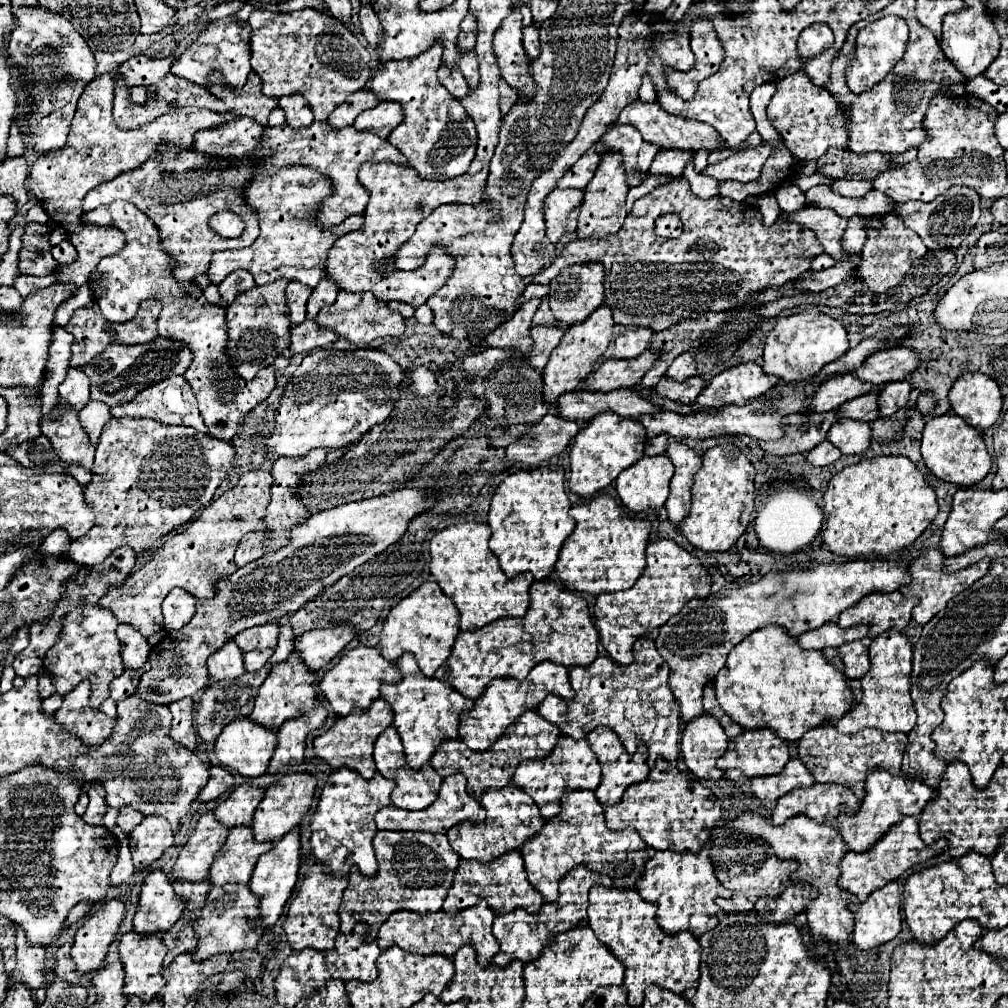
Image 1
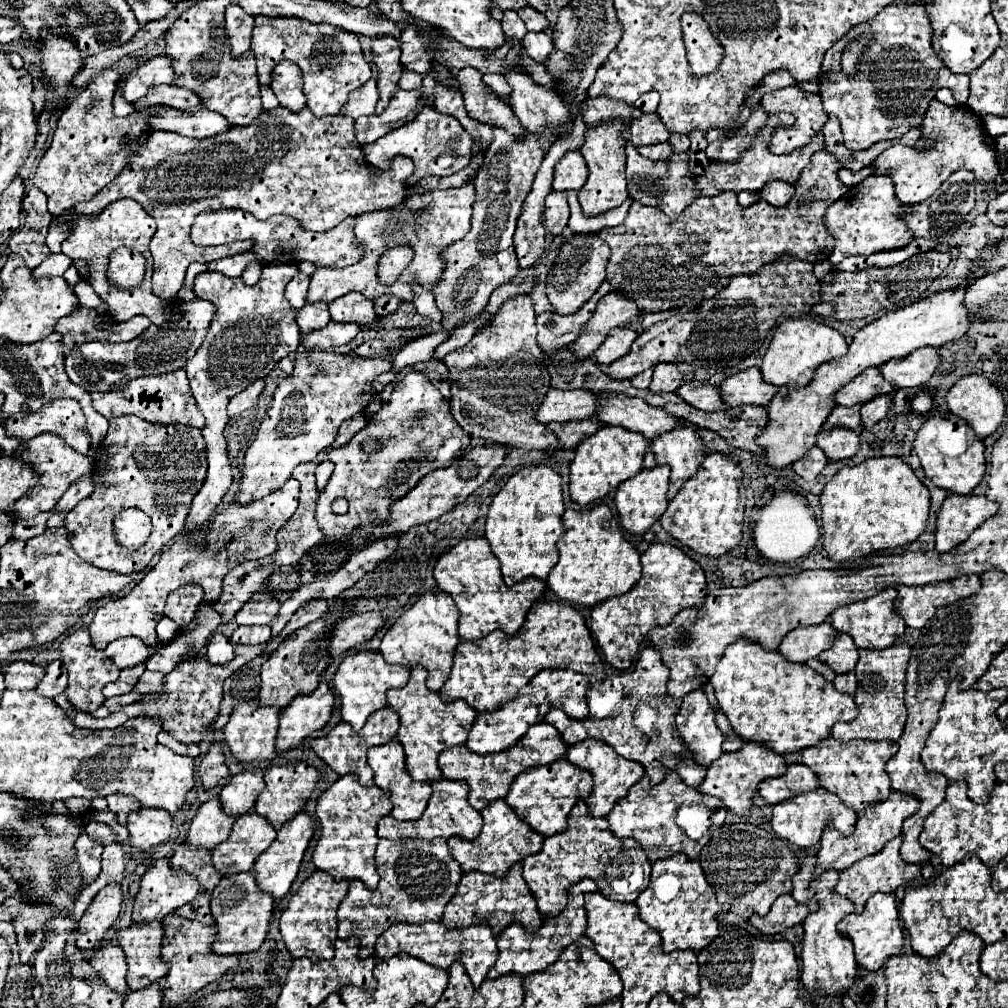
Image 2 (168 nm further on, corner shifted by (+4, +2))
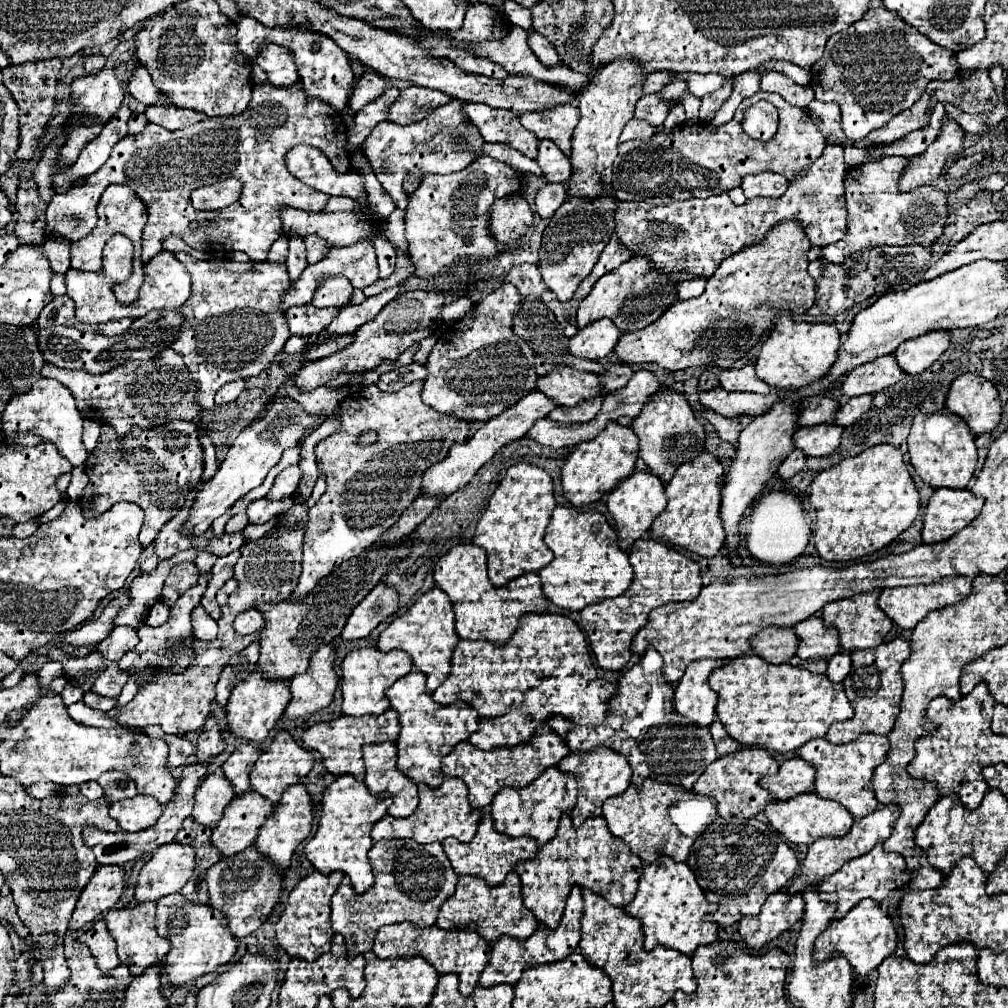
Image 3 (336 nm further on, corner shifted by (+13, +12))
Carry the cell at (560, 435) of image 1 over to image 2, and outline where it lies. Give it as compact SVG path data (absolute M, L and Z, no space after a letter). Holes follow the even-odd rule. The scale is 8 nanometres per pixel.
M585 418L585 420L571 420L571 422L551 422L547 424L547 430L553 430L559 438L559 442L563 444L563 448L575 448L583 438L587 436L593 436L603 424L599 422L593 422L591 418Z

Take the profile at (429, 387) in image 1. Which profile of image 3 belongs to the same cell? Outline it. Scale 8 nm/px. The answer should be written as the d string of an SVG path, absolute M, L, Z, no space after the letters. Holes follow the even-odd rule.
M422 380L410 382L398 392L382 392L376 384L358 390L356 394L344 398L340 404L342 426L336 434L328 436L316 446L316 462L326 472L326 492L320 500L308 510L308 528L304 534L304 560L300 582L292 592L292 600L304 600L314 586L318 586L334 568L338 568L344 560L356 558L362 550L370 548L382 534L382 530L390 528L402 510L406 510L416 498L420 490L420 478L428 466L446 458L448 450L456 442L466 442L470 438L470 424L466 420L438 414L434 408L422 402ZM364 430L376 430L378 442L372 446L358 446L358 434Z

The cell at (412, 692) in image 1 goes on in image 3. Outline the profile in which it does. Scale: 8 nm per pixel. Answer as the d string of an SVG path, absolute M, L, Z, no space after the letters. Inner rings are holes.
M412 670L410 674L398 678L388 690L386 696L390 700L390 706L400 716L400 734L396 740L398 748L398 770L412 778L416 784L424 782L428 786L440 786L444 774L440 770L440 760L448 754L450 748L454 748L458 742L468 740L468 736L478 728L478 712L466 702L458 700L448 706L442 706L432 700L432 696L426 692L426 676L418 670Z

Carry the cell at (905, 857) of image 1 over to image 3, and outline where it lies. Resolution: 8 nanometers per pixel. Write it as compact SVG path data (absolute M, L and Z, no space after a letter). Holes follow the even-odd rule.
M878 842L868 854L858 856L858 858L846 862L846 866L842 866L838 872L826 876L826 878L822 880L822 884L818 886L818 890L820 890L822 898L824 898L824 892L836 896L838 910L836 910L834 918L842 918L842 916L844 916L846 912L850 912L862 898L872 898L872 900L876 900L876 902L884 902L884 900L888 898L890 890L908 884L912 876L906 874L904 870L906 870L904 858L902 858L900 854L884 852L882 842Z

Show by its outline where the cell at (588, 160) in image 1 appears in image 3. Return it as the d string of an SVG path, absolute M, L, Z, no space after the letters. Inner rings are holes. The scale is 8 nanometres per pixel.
M540 140L538 164L548 182L568 182L572 176L570 158L550 140Z

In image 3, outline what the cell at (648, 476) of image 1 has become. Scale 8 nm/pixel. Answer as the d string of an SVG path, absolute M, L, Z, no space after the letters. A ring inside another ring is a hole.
M634 470L628 478L620 480L616 484L616 488L608 494L608 512L612 514L614 522L616 522L616 532L618 532L618 546L622 550L628 550L634 540L642 538L646 534L646 530L652 526L654 518L666 508L666 494L664 494L664 484L660 482L660 478L656 474L652 474L650 470Z

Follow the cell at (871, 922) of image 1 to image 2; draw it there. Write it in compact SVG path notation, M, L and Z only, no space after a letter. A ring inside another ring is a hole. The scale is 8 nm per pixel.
M873 894L867 904L863 914L849 914L841 920L841 924L837 926L837 930L851 938L853 946L855 946L855 958L859 962L861 968L865 970L879 970L891 956L901 954L903 948L903 932L899 926L899 912L897 912L897 904L895 904L895 894Z

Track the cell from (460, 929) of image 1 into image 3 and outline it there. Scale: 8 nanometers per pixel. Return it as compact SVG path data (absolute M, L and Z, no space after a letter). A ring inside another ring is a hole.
M398 922L398 924L382 926L376 932L372 950L378 958L422 956L440 974L456 972L460 976L460 992L464 996L468 996L474 990L484 966L490 960L490 944L480 934L474 934L474 930L444 930L444 928L438 928L438 926L420 928L420 926L414 926L412 922Z

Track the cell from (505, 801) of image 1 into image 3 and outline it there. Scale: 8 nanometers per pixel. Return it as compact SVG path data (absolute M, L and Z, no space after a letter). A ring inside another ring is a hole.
M482 810L482 818L480 818L480 826L472 838L472 842L458 842L454 838L446 838L442 842L446 856L452 862L452 868L456 870L456 874L474 874L474 876L482 876L490 886L498 886L504 882L506 874L510 870L514 870L514 862L520 862L522 858L530 858L530 854L534 854L534 850L538 848L536 842L532 842L532 838L512 838L506 836L502 832L498 832L494 828L494 820L490 810Z

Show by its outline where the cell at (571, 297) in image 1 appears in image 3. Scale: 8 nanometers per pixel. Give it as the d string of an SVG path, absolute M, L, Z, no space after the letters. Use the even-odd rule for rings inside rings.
M568 198L548 222L540 248L540 272L548 290L552 290L560 302L568 302L574 296L576 286L590 274L598 262L604 246L614 232L614 204L616 198ZM596 208L596 210L586 210ZM606 208L606 210L600 210Z

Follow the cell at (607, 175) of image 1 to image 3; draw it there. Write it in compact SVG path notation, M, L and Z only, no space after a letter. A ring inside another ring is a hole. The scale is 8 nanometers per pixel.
M618 58L618 62L610 62L606 68L594 72L594 82L578 96L580 122L572 136L572 178L568 180L568 194L578 198L598 198L604 194L612 194L612 164L618 156L618 136L624 126L634 118L634 106L642 96L644 74L638 74L638 66L626 58Z

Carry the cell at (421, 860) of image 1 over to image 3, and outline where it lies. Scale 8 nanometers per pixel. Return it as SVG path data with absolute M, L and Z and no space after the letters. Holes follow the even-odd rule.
M410 838L384 840L370 848L368 858L374 868L374 886L364 894L354 894L350 880L344 876L332 896L332 930L344 936L348 958L372 950L374 934L384 924L410 920L418 926L432 926L442 902L454 892L458 880L440 842L418 844Z

